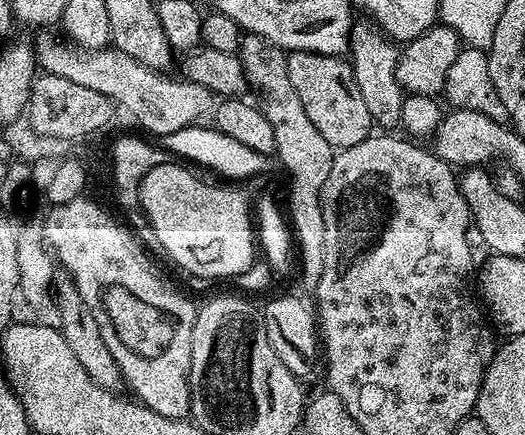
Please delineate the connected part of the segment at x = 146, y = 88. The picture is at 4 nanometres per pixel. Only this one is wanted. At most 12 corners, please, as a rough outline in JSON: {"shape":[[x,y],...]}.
{"shape":[[45,29],[40,70],[112,99],[156,137],[210,114],[210,91]]}

